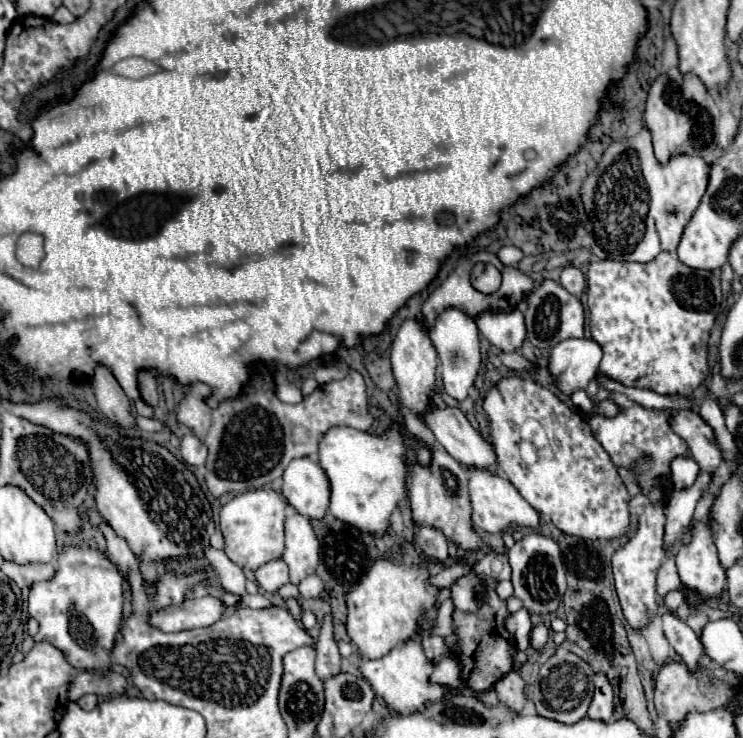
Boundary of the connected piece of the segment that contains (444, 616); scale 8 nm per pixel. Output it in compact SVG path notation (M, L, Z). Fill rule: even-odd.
M451 599L443 602L437 612L436 624L433 631L435 635L445 638L455 632L455 625L452 618L453 610L454 606Z

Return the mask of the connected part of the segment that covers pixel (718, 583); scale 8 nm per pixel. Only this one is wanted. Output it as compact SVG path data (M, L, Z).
M707 522L693 524L691 540L679 548L675 564L683 586L705 598L721 596L727 578L725 568L719 564L715 538Z

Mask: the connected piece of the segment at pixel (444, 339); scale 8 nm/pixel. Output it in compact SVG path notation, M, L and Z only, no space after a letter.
M447 308L443 314L435 318L435 324L429 330L431 342L437 348L437 354L441 358L441 368L443 368L443 386L445 392L455 398L455 400L465 400L469 394L469 388L475 382L479 364L481 364L481 354L479 354L479 332L475 326L475 320L467 316L465 312L459 312L457 308Z

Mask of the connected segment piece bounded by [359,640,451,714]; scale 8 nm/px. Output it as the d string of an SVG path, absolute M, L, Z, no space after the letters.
M405 640L401 646L395 646L391 652L387 652L379 660L361 658L359 666L361 666L359 668L361 674L371 682L375 694L401 714L417 712L423 708L425 702L435 702L441 696L445 696L447 692L451 692L451 688L447 688L447 686L429 684L431 662L425 658L419 640Z

